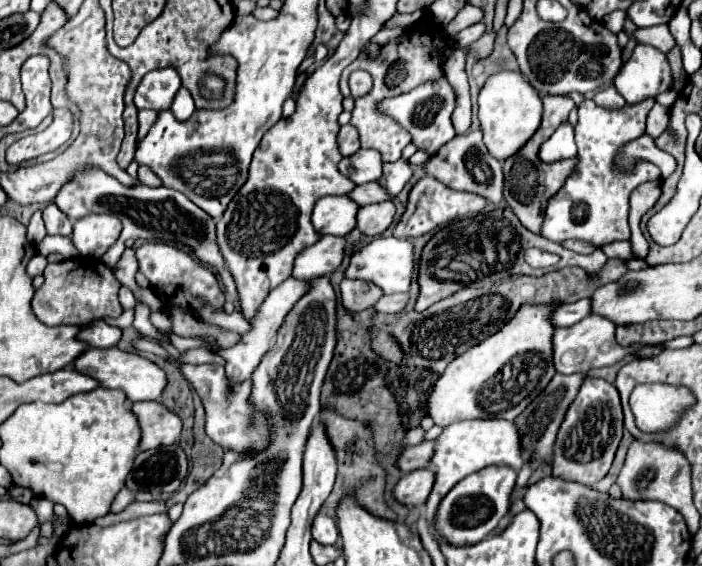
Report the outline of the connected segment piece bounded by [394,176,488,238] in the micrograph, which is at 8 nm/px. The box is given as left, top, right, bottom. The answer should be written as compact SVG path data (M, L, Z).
M424 176L410 192L408 198L408 208L402 216L402 220L398 222L398 226L394 228L394 236L396 238L416 238L428 232L434 232L436 228L444 228L448 226L448 222L466 218L466 216L474 216L480 214L484 210L488 202L476 194L468 194L468 192L456 192L456 190L448 190L444 184L440 184L436 178L432 176Z

